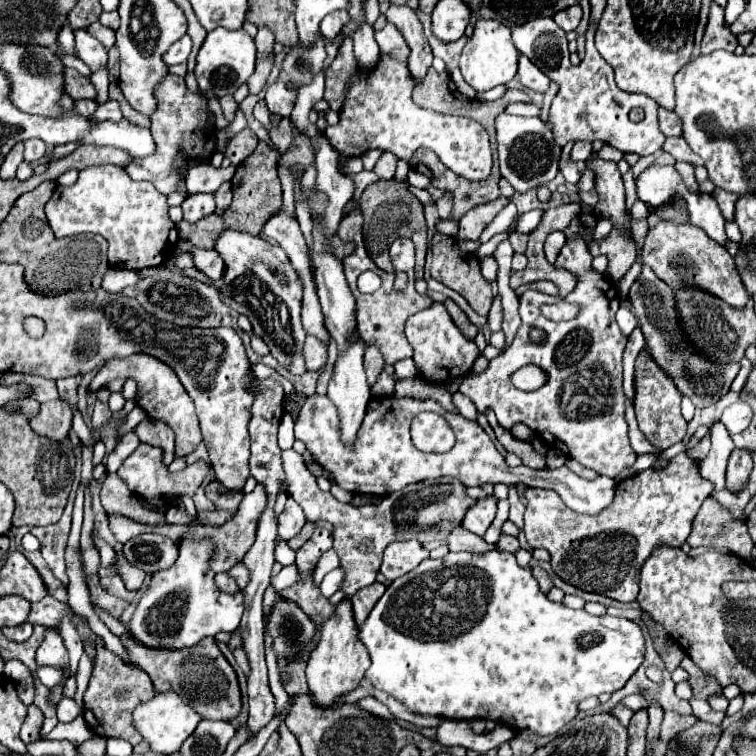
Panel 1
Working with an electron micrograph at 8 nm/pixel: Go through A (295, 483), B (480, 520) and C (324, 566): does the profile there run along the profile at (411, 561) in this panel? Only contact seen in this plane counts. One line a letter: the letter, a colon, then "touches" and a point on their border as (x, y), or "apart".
A: touches (396, 541)
B: apart
C: apart

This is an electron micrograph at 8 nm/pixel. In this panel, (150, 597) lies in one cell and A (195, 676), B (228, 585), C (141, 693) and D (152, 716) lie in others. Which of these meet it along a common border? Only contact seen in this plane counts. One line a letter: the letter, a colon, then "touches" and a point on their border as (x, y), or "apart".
A: touches (165, 647)
B: touches (220, 589)
C: apart
D: apart

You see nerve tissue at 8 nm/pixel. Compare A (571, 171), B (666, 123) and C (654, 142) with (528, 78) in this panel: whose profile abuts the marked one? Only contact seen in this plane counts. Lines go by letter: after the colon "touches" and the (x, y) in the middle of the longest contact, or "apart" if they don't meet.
A: apart
B: apart
C: touches (535, 65)

